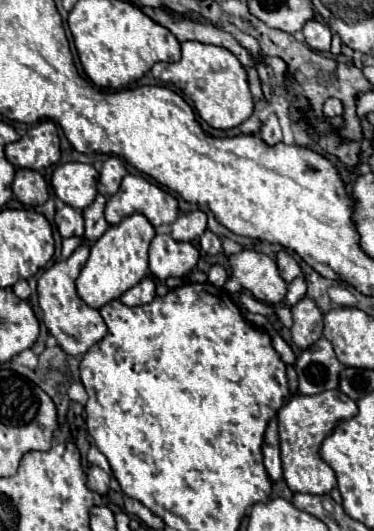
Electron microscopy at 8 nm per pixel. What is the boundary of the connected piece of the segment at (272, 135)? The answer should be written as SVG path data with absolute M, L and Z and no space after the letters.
M271 114L265 122L263 122L263 126L261 126L261 130L259 130L259 136L261 136L261 140L267 144L267 146L275 146L275 144L279 144L281 142L281 126L279 126L279 120L277 120L277 116L275 114Z

